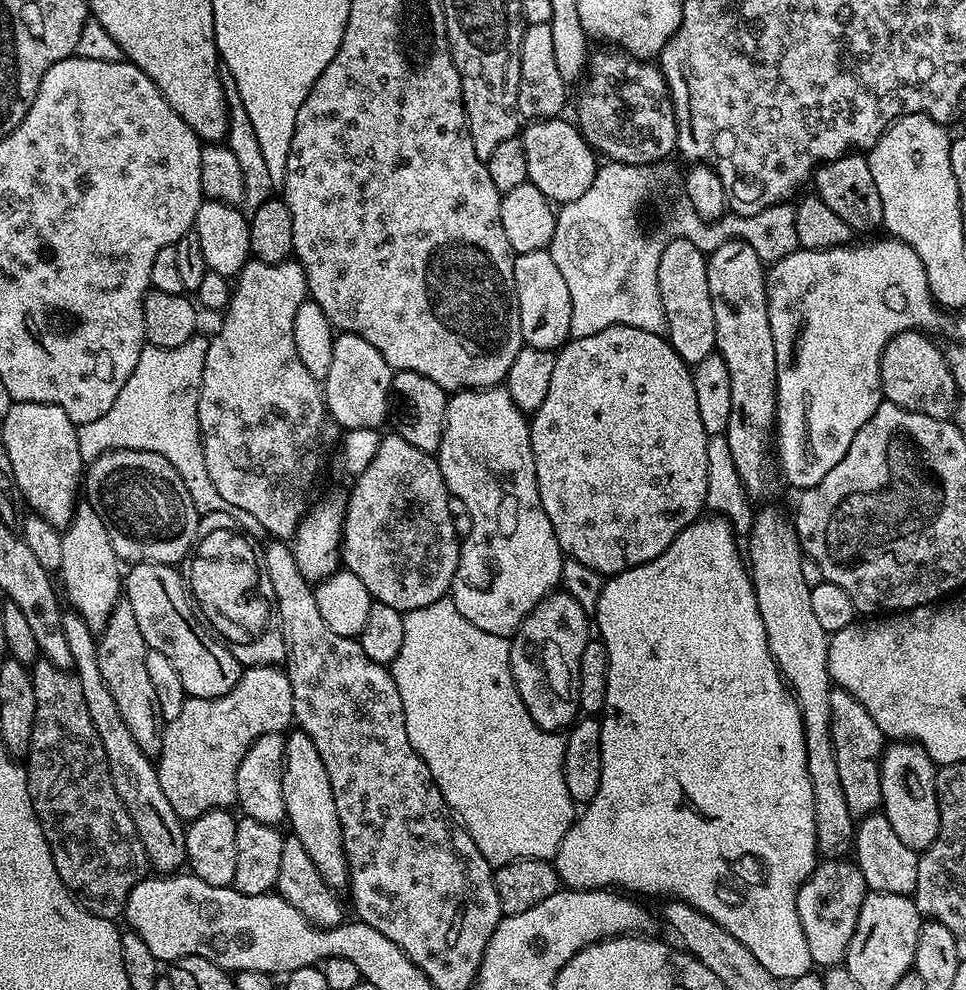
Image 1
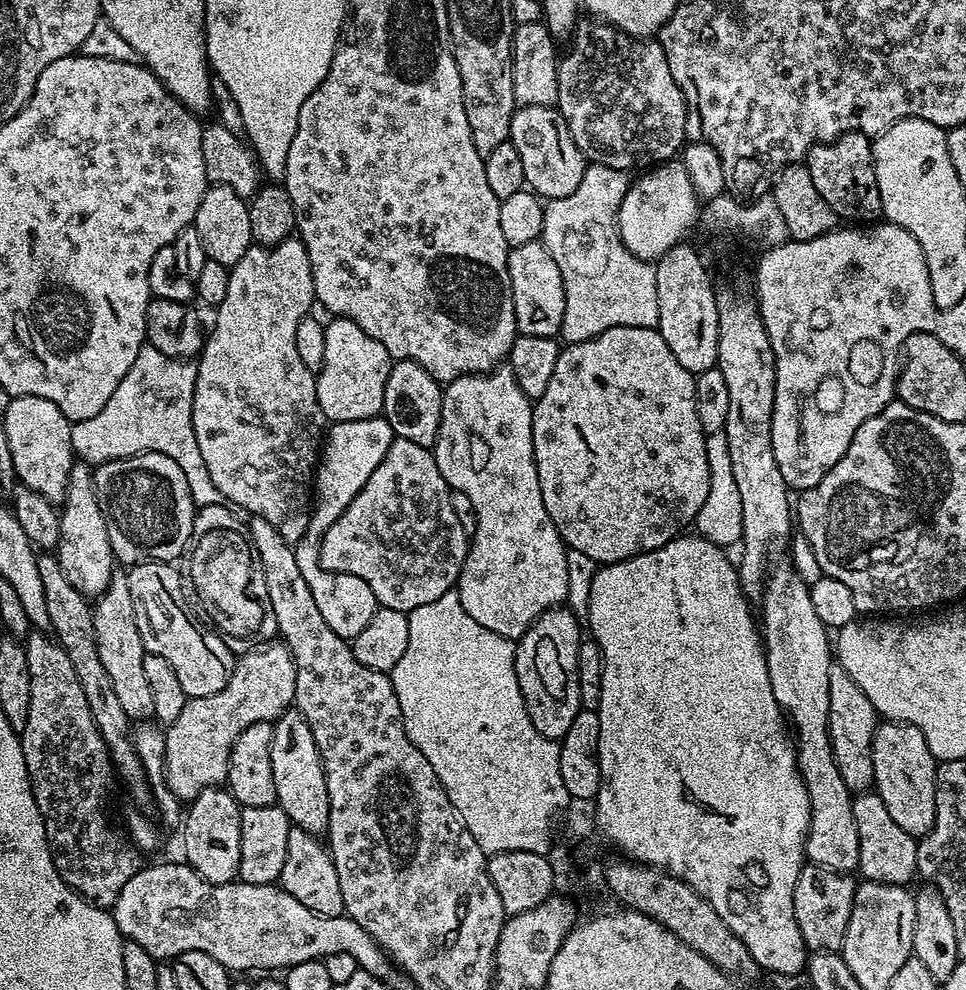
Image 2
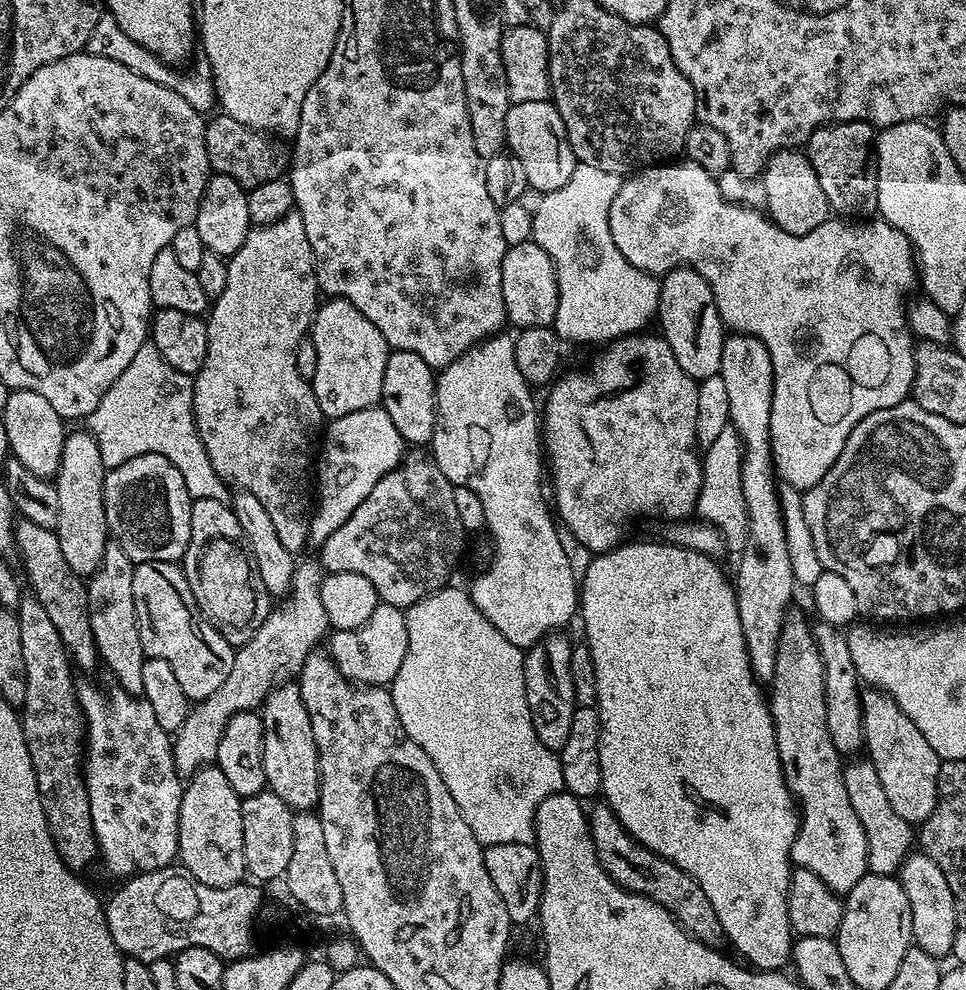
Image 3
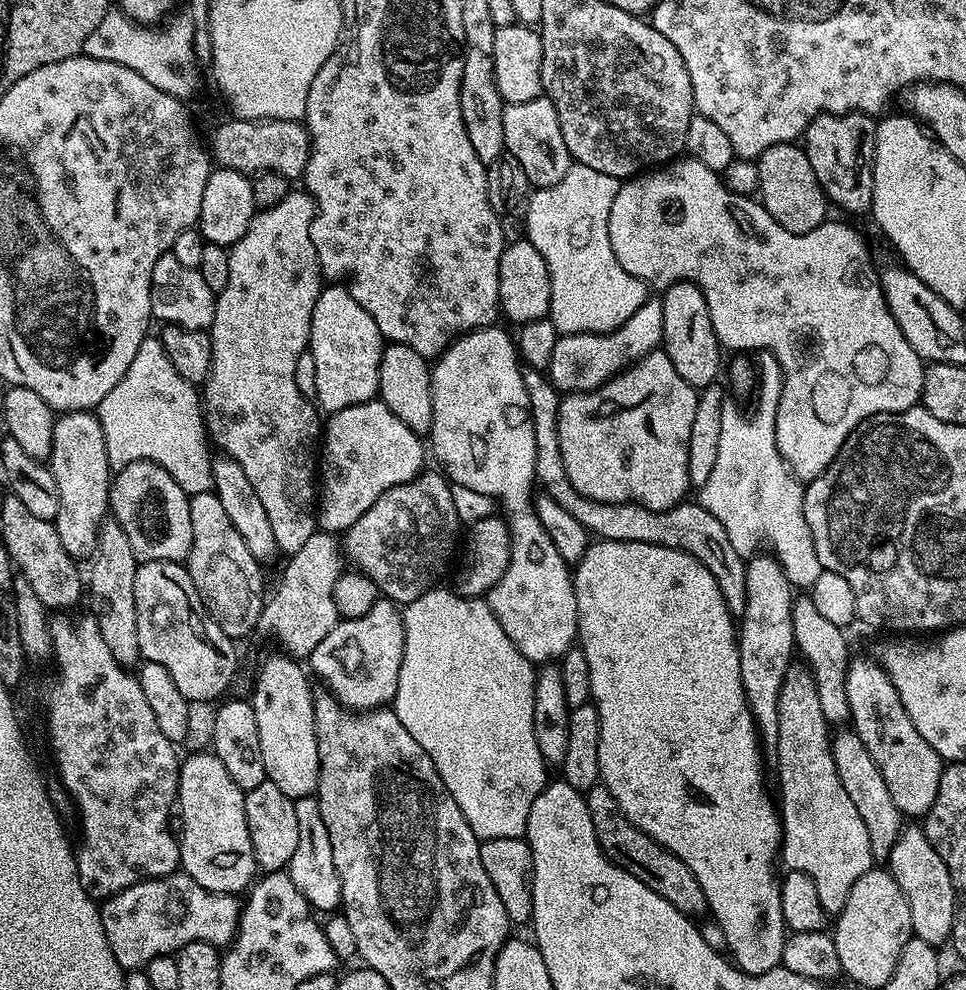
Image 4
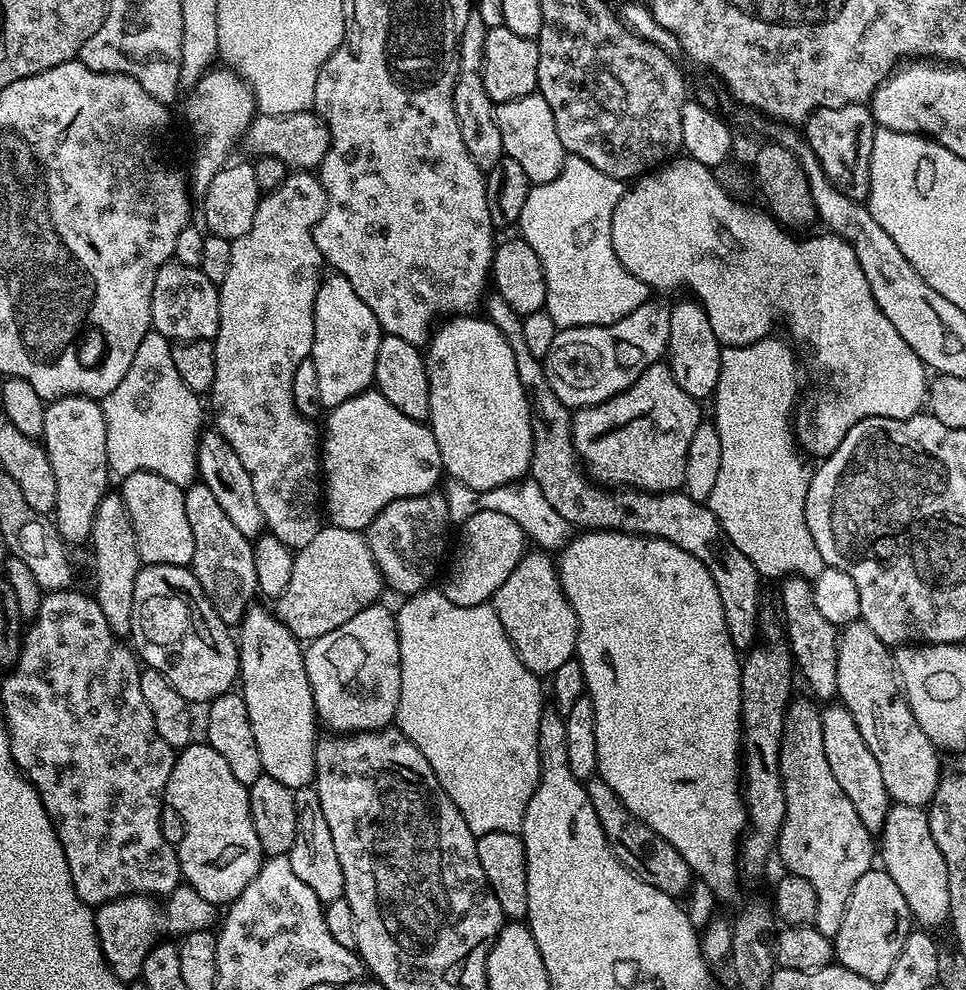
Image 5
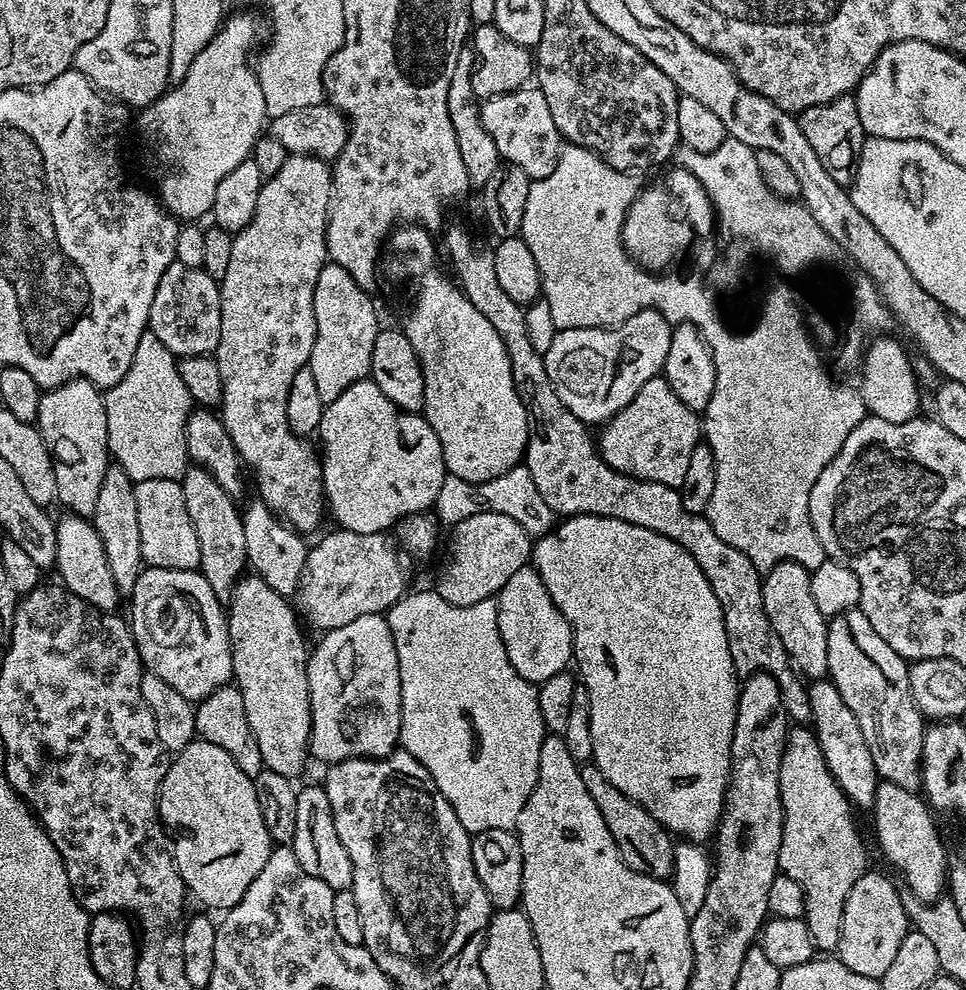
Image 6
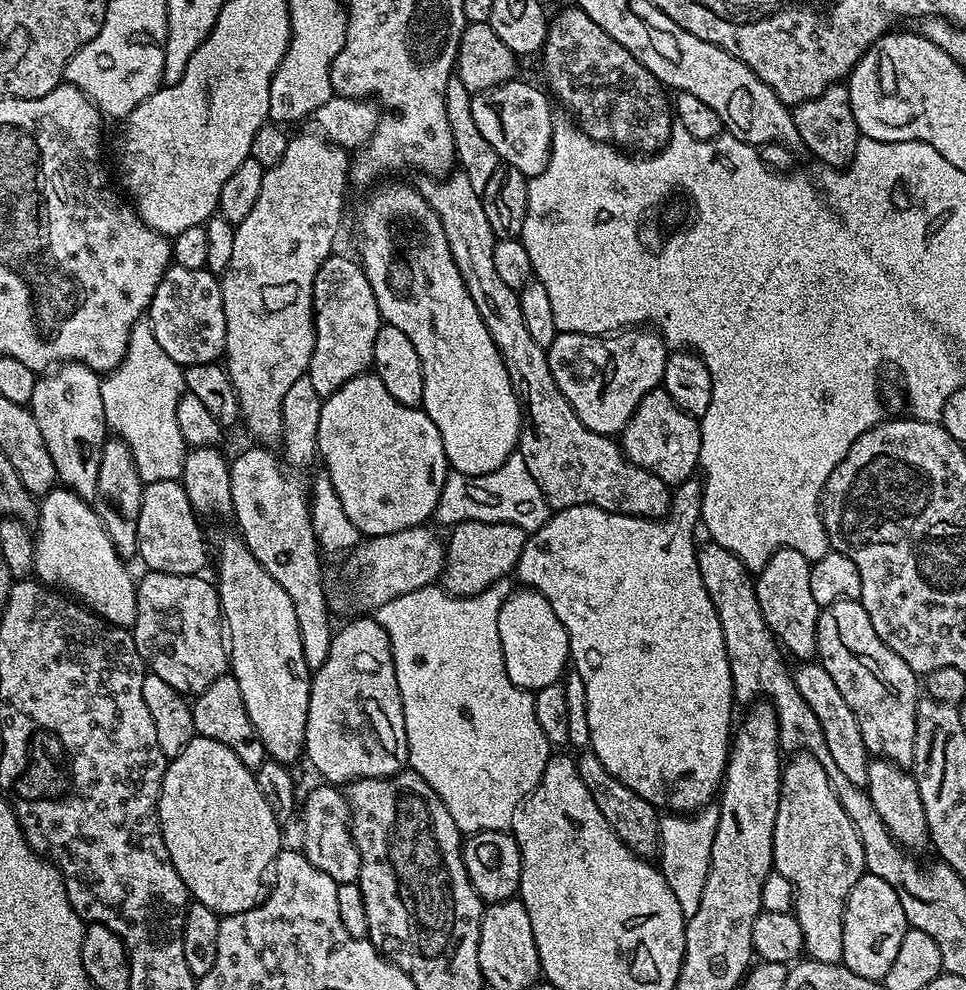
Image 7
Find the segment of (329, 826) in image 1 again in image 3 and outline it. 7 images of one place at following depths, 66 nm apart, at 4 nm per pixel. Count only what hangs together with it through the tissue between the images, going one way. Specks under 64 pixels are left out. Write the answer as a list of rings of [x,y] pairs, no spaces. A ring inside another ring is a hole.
[[[284,682],[273,688],[271,694],[264,699],[262,705],[262,715],[264,717],[264,769],[266,770],[266,788],[267,791],[278,794],[278,798],[282,798],[282,802],[286,802],[293,810],[312,810],[319,805],[320,802],[320,767],[318,766],[318,754],[316,753],[316,743],[314,742],[314,734],[310,726],[310,714],[306,714],[306,706],[300,697],[300,686],[296,682]]]

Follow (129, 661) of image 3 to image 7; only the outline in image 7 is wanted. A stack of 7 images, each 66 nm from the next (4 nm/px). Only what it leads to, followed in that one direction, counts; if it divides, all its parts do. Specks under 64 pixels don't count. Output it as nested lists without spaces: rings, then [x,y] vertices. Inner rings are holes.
[[[119,438],[105,439],[98,466],[98,490],[94,507],[106,534],[110,534],[110,540],[114,542],[114,550],[118,550],[118,554],[125,562],[131,561],[131,556],[133,559],[137,555],[138,510],[142,510],[144,485],[128,443]]]

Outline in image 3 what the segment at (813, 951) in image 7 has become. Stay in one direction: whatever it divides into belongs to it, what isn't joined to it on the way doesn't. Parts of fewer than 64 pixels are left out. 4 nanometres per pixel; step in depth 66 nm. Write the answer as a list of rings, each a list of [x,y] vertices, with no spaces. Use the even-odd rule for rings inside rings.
[[[795,614],[784,618],[770,688],[772,696],[770,692],[767,701],[772,709],[778,758],[800,818],[800,830],[792,847],[793,865],[818,874],[830,891],[847,894],[869,873],[866,830],[862,830],[862,822],[858,822],[858,814],[850,806],[850,794],[846,794],[845,761],[834,742],[830,742],[822,654],[812,634],[812,624]]]

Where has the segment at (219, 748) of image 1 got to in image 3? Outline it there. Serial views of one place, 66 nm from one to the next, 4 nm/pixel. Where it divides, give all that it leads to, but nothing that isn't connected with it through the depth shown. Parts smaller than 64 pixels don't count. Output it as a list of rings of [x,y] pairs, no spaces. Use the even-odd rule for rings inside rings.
[[[301,561],[292,578],[292,588],[281,603],[285,604],[281,608],[280,605],[273,607],[271,614],[266,618],[266,622],[262,622],[259,630],[245,644],[239,645],[235,649],[234,666],[230,666],[230,675],[227,676],[226,682],[222,686],[218,686],[218,690],[214,690],[214,694],[210,694],[210,698],[199,701],[189,711],[186,722],[182,722],[180,729],[174,733],[172,741],[172,757],[180,777],[191,778],[199,768],[209,767],[215,761],[218,754],[218,744],[222,742],[222,734],[226,730],[226,722],[230,722],[230,718],[234,718],[234,714],[259,709],[263,705],[264,699],[285,677],[299,677],[306,658],[319,645],[316,643],[319,642],[324,631],[329,631],[330,628],[326,609],[322,606],[321,579],[322,570],[317,561],[304,563]]]

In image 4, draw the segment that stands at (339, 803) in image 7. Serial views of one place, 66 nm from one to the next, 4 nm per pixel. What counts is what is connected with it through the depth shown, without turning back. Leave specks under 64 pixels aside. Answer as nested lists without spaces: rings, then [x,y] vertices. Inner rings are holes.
[[[315,795],[302,796],[296,800],[298,814],[298,847],[286,869],[288,877],[298,886],[302,898],[317,913],[332,914],[341,907],[340,879],[334,866],[334,850],[330,850],[330,834],[326,834],[326,822],[322,822],[322,810]]]

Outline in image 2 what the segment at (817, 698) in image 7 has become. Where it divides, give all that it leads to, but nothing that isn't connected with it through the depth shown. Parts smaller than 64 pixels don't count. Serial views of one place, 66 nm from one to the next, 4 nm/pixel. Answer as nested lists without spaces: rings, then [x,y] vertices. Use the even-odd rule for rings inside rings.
[[[869,790],[852,797],[852,809],[858,826],[858,858],[860,859],[859,875],[864,880],[882,882],[890,886],[908,886],[912,879],[917,879],[916,846],[917,837],[906,834],[894,818],[890,818],[890,810],[886,810],[886,802]]]

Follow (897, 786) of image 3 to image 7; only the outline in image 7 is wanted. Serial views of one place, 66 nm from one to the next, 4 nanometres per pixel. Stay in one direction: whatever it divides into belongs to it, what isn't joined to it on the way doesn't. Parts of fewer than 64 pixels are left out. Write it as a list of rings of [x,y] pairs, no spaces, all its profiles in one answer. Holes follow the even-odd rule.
[[[859,600],[834,602],[820,609],[816,656],[826,674],[834,678],[834,686],[846,698],[846,706],[854,710],[869,753],[908,768],[914,758],[916,702],[922,692],[921,685],[916,685],[918,674],[878,638],[870,614],[866,614]]]

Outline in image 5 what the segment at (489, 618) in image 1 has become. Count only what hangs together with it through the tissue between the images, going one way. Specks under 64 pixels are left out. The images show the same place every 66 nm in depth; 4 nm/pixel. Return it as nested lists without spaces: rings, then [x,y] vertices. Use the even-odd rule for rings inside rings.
[[[479,315],[453,316],[433,331],[424,352],[428,375],[430,410],[427,423],[438,444],[443,471],[458,484],[474,492],[494,492],[507,484],[515,484],[529,475],[532,467],[532,419],[528,396],[518,382],[518,366],[510,342],[488,319]],[[526,551],[490,603],[518,658],[522,658],[525,666],[533,669],[537,676],[551,677],[554,668],[573,659],[578,625],[574,610],[564,596],[553,557],[551,560],[544,552]]]

